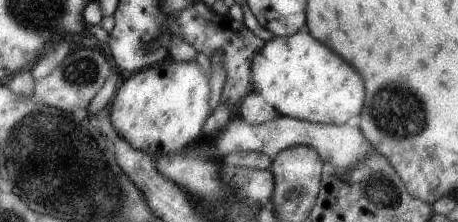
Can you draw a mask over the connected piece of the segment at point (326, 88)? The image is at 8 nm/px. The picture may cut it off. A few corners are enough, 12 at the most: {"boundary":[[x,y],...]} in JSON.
{"boundary":[[298,30],[256,52],[252,82],[282,117],[341,125],[364,80]]}

